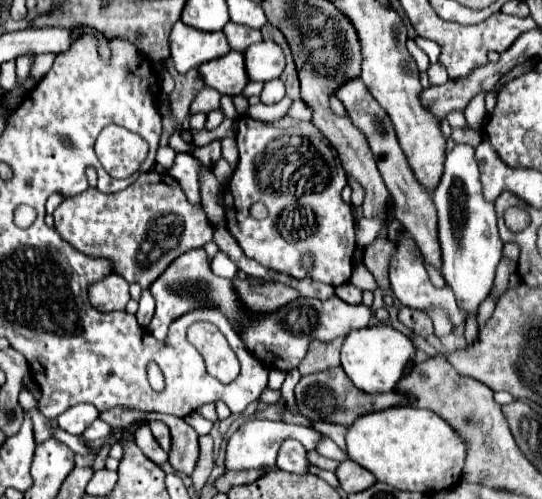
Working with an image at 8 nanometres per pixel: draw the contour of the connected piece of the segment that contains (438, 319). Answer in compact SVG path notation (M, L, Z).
M429 308L427 310L427 314L429 314L429 318L433 320L433 326L435 326L435 336L447 336L447 334L451 334L453 332L453 324L451 324L451 320L441 312L441 310L435 310L435 308Z

